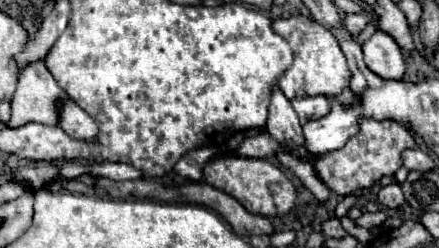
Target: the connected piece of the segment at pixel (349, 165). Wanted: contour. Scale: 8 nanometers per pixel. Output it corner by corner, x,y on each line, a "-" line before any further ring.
362,117
358,121
358,133
354,137
350,137
350,141
342,149
318,155
312,165
314,165
318,179
330,191
344,197
344,195
352,195
358,189
370,189
384,175
394,177
394,173
402,165
400,153
404,149
414,149
414,147
416,147
416,139
414,139
412,131
408,127
404,127
402,123
398,123
394,119
376,121
376,119

